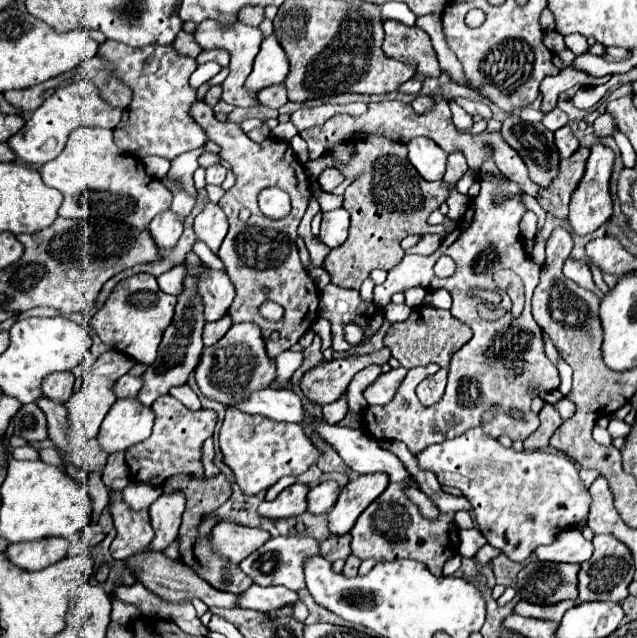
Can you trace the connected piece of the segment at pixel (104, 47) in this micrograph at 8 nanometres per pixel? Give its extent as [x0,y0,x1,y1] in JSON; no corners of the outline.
[97,41,207,161]

